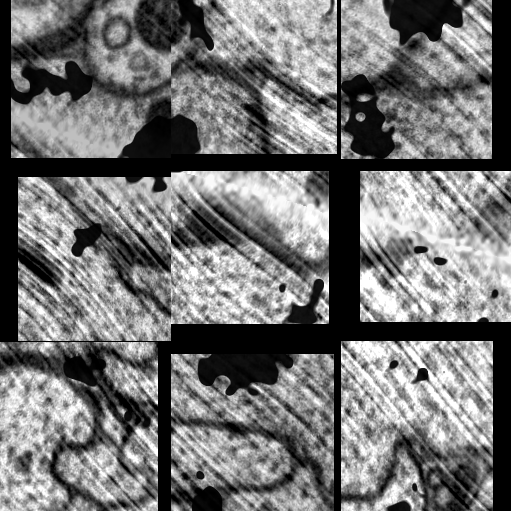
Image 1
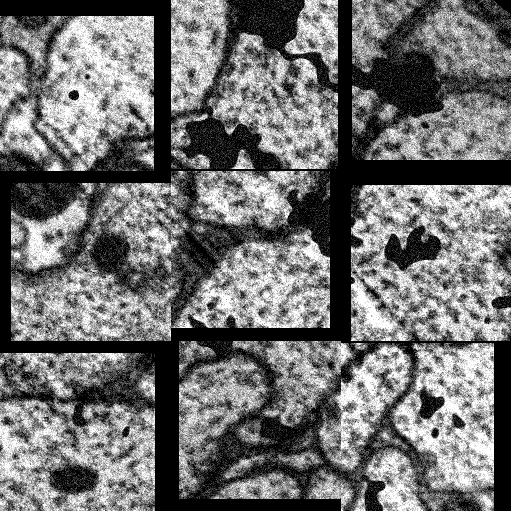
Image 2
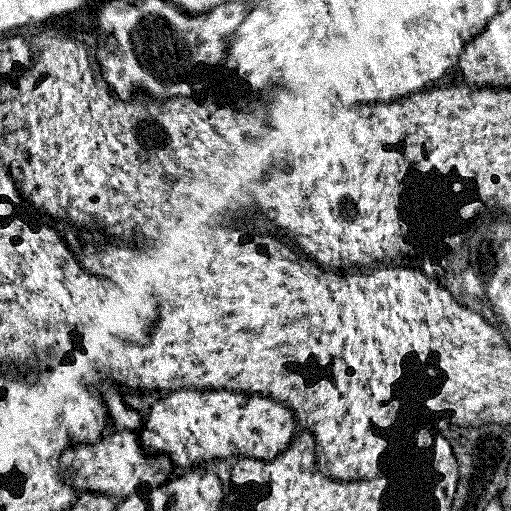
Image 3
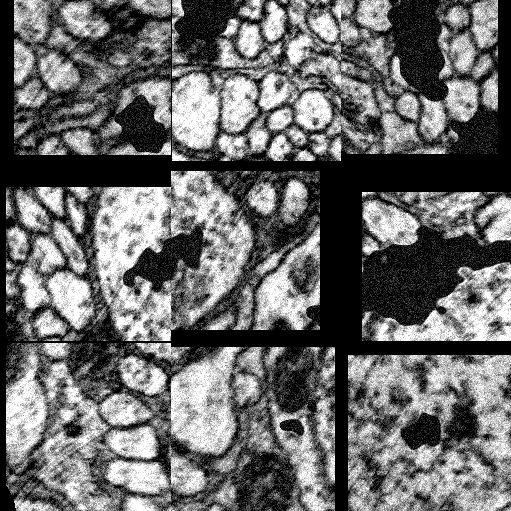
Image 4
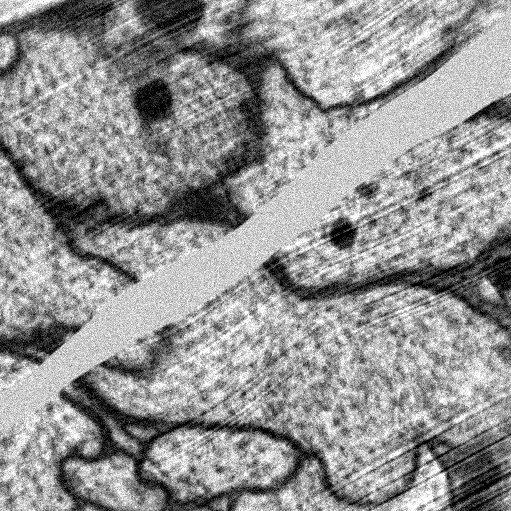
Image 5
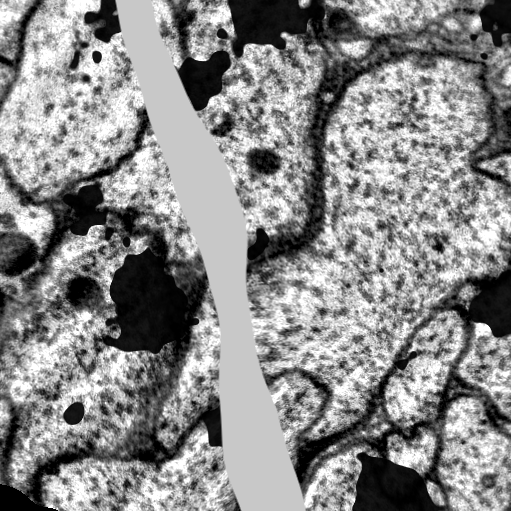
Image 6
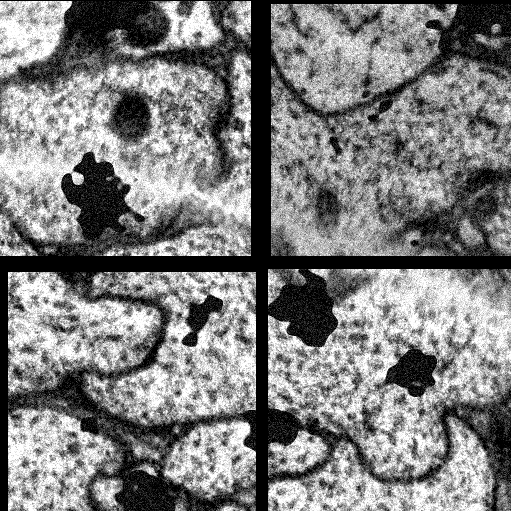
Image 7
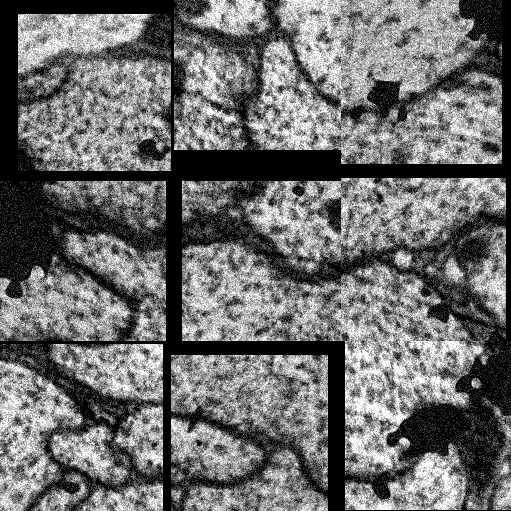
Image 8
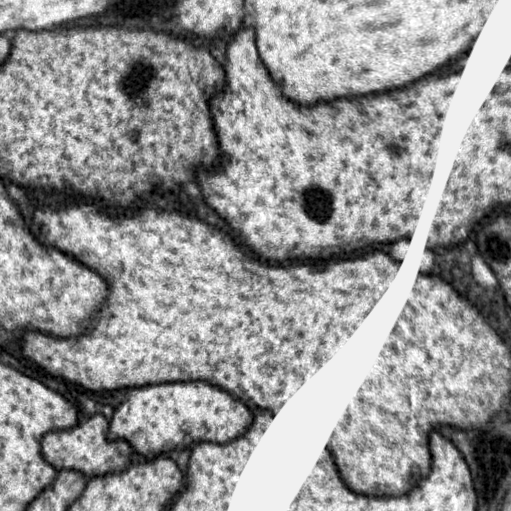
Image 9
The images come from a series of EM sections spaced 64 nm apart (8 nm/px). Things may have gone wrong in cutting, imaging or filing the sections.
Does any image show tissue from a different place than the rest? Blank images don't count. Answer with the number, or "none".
4

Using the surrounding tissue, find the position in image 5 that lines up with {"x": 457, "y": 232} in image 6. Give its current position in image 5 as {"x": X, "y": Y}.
{"x": 353, "y": 439}

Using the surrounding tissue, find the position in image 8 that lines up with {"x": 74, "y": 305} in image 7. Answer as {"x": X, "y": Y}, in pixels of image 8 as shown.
{"x": 56, "y": 269}

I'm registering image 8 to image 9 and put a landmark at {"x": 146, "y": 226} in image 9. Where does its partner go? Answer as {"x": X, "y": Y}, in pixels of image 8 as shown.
{"x": 186, "y": 253}

